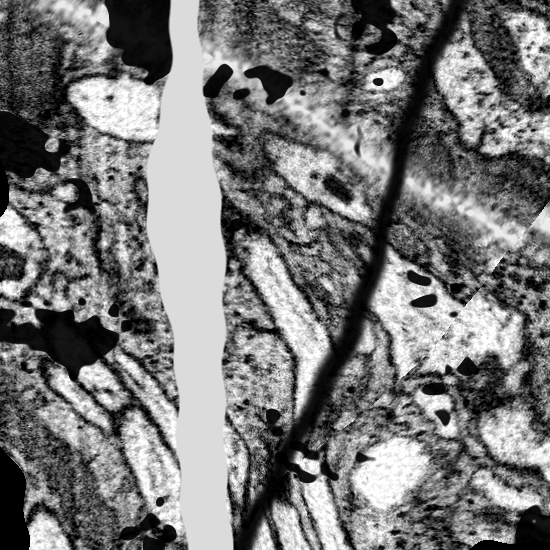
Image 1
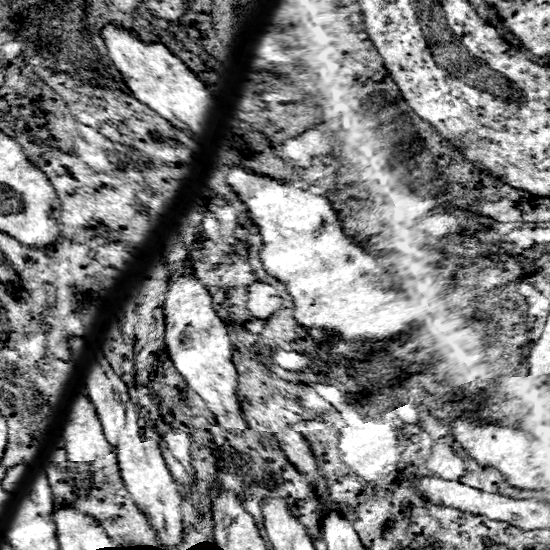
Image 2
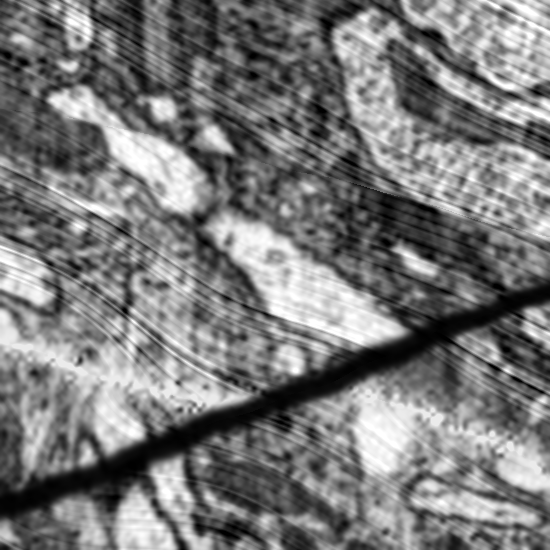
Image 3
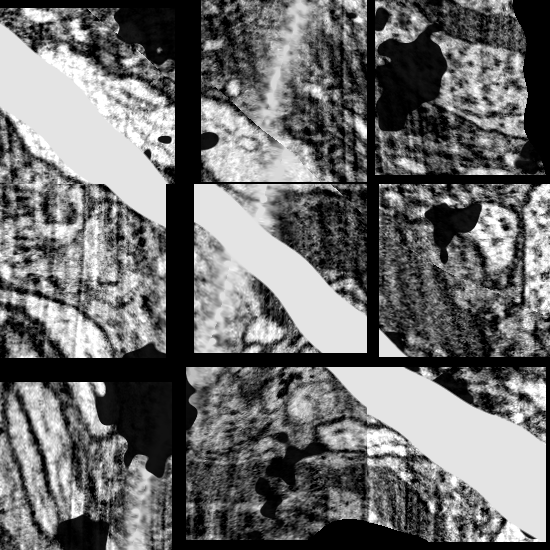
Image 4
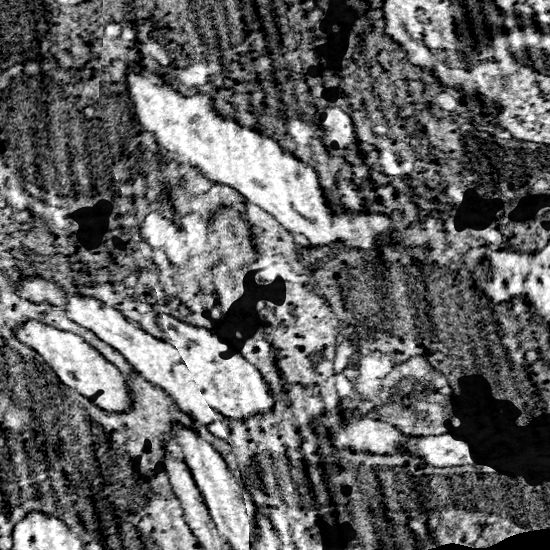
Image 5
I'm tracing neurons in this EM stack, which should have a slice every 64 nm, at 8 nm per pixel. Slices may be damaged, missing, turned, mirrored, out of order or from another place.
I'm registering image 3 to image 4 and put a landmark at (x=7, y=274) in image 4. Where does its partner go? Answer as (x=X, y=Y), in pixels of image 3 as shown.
(x=93, y=318)

